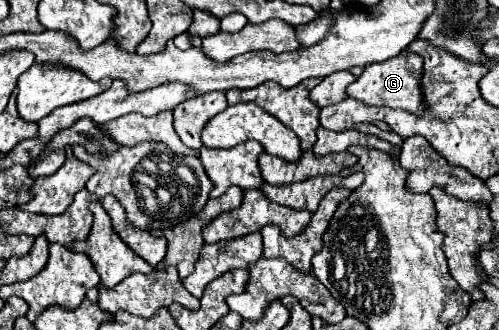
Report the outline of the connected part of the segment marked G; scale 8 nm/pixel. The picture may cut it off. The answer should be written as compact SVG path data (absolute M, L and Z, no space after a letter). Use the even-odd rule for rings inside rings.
M404 50L402 54L386 62L364 66L364 72L346 88L346 94L368 106L388 106L388 108L408 110L412 114L422 114L424 104L422 104L420 78L422 78L422 58L418 54Z

